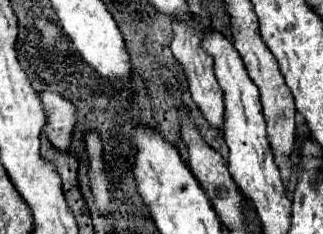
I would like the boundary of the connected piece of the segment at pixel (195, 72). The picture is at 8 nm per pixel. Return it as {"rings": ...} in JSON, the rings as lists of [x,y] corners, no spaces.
{"rings":[[[174,21],[174,39],[170,43],[170,49],[176,57],[176,61],[184,69],[184,75],[188,79],[188,87],[190,87],[194,103],[202,111],[204,119],[222,133],[224,131],[224,93],[216,81],[216,75],[212,69],[212,57],[200,49],[200,35],[192,29],[186,29],[186,25],[182,25],[180,21]]]}

